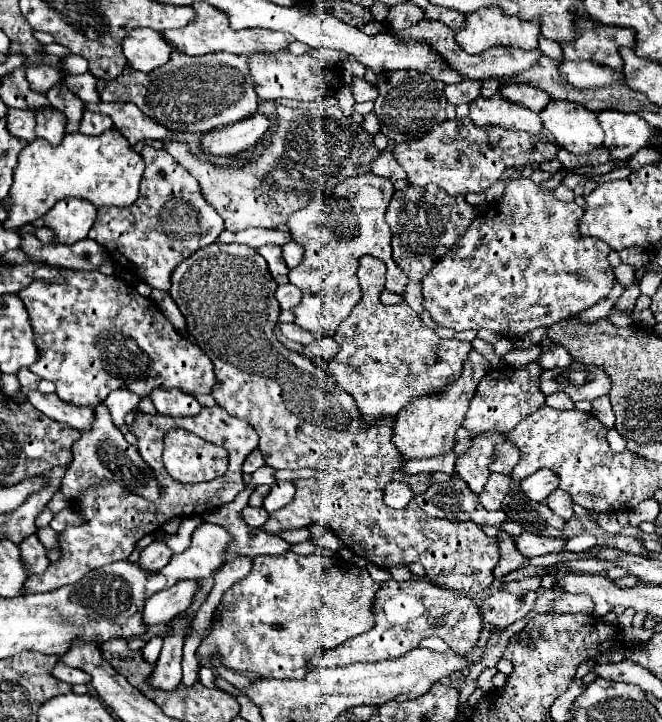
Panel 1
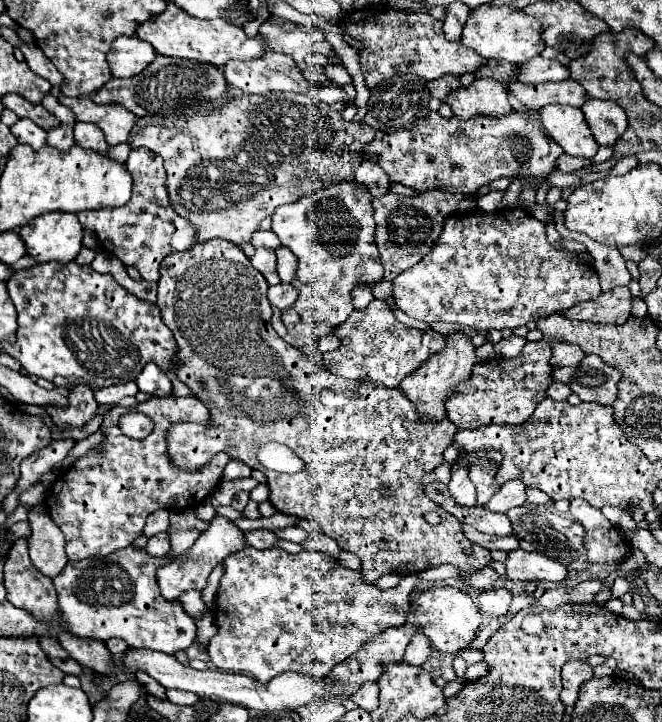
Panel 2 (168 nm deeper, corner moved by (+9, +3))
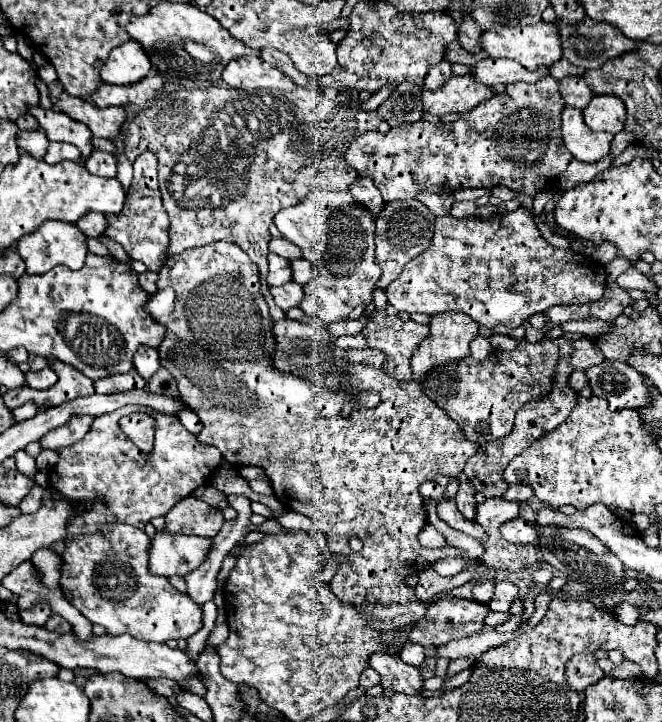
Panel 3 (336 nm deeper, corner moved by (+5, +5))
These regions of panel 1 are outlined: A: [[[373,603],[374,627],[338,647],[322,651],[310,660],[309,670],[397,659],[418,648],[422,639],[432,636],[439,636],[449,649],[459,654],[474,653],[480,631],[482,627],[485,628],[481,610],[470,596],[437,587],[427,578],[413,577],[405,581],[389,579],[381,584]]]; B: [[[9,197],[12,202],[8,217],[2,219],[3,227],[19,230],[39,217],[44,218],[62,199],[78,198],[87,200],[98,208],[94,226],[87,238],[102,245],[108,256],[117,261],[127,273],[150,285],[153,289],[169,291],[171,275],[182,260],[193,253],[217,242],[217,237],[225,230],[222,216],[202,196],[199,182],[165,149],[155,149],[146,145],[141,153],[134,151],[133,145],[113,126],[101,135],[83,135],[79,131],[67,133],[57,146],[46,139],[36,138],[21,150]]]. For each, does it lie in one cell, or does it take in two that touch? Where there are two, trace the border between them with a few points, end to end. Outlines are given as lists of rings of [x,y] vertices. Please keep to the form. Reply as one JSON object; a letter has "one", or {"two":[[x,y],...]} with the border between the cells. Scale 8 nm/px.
{"A":"one","B":{"two":[[140,153],[145,166],[135,200],[126,206],[106,205],[99,208]]}}

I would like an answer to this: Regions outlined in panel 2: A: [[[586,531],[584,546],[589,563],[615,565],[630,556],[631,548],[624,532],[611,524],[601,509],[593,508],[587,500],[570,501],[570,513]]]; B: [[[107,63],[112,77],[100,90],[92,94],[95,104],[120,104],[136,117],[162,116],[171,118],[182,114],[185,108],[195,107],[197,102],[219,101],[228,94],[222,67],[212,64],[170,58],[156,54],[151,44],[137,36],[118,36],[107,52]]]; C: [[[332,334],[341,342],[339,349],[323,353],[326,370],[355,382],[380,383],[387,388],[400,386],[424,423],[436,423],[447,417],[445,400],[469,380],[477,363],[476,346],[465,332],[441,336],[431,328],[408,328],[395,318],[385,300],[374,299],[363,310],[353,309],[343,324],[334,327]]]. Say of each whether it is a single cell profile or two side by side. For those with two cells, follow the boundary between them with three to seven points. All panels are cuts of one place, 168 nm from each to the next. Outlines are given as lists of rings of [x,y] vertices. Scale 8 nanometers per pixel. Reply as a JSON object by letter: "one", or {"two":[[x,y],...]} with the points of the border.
{"A":"one","B":{"two":[[156,54],[135,75],[130,77],[112,77]]},"C":{"two":[[444,336],[444,346],[434,352],[417,369],[409,373],[399,383],[400,385]]}}

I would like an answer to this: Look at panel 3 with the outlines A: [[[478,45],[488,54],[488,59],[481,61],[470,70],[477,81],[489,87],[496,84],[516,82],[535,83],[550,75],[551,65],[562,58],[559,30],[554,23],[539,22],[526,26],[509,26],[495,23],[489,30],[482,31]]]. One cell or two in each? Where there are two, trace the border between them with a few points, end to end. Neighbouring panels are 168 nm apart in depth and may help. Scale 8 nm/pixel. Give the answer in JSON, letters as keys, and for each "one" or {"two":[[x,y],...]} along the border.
{"A":{"two":[[488,57],[515,60],[531,70],[540,65],[550,65]]}}

